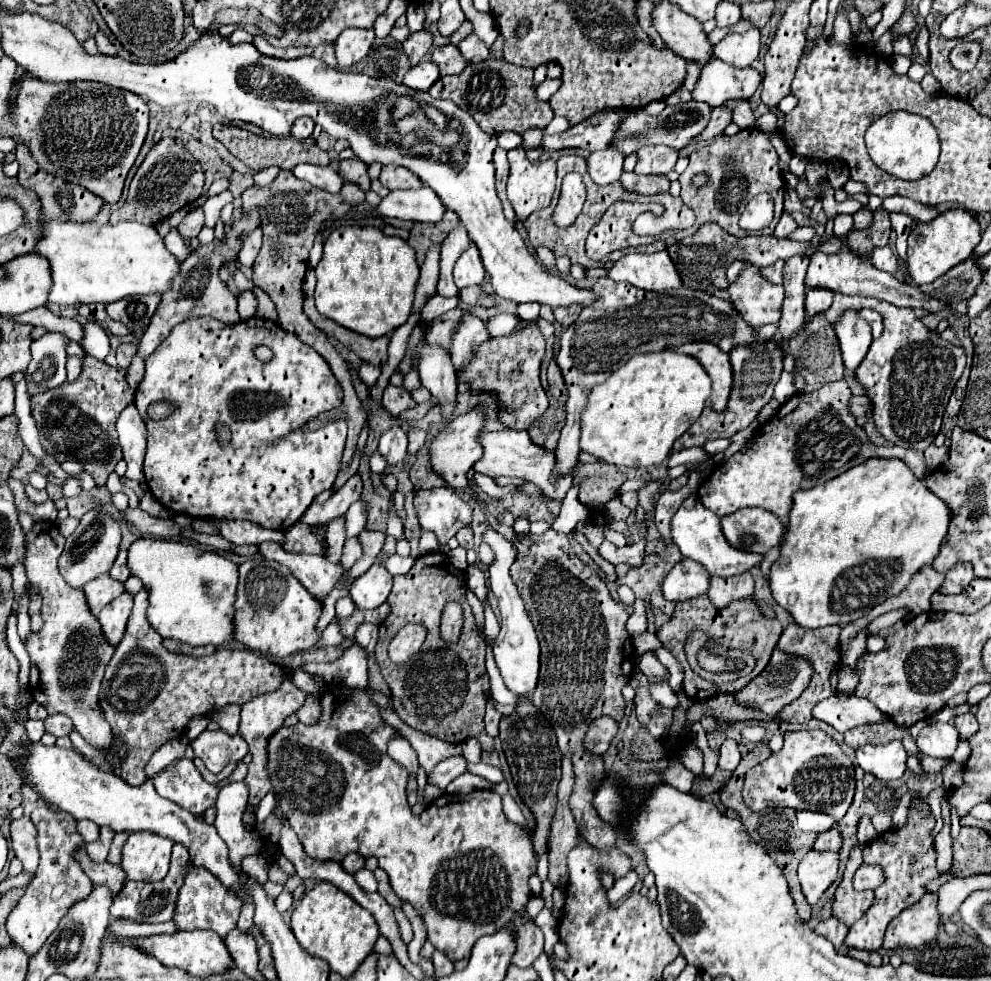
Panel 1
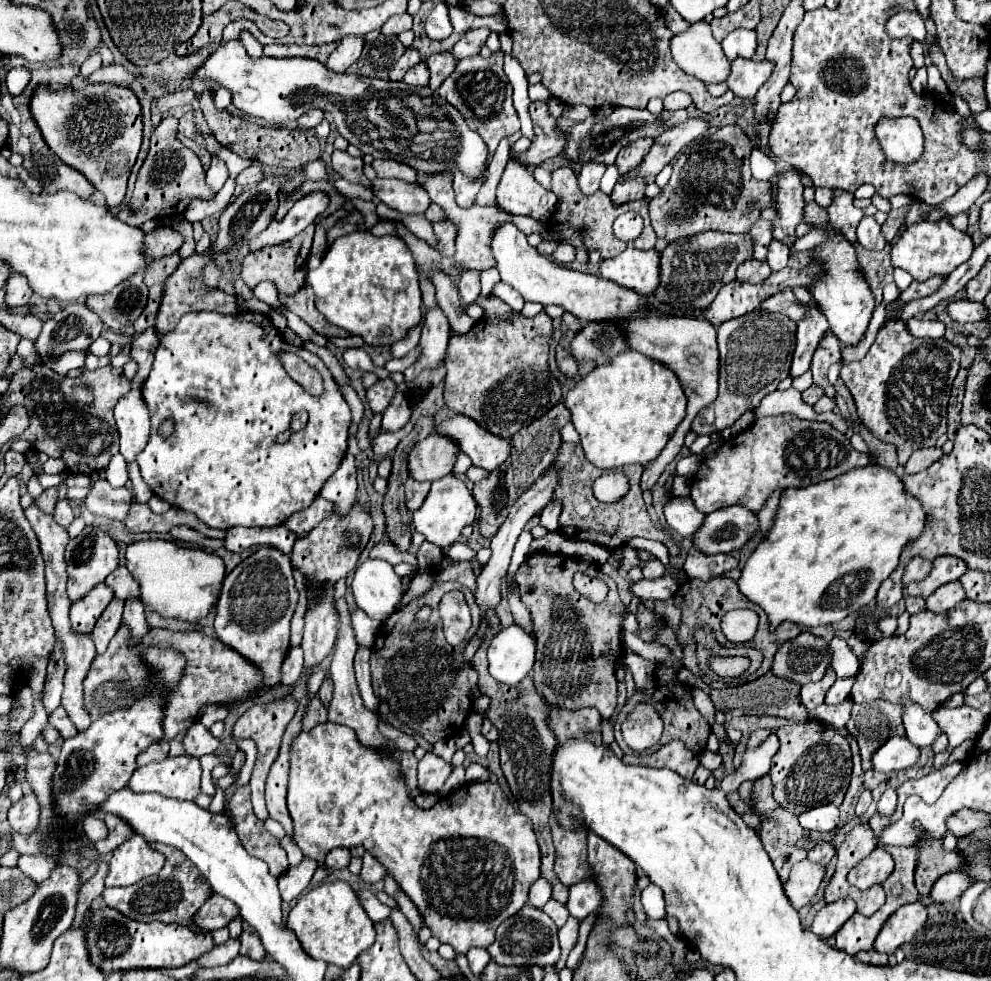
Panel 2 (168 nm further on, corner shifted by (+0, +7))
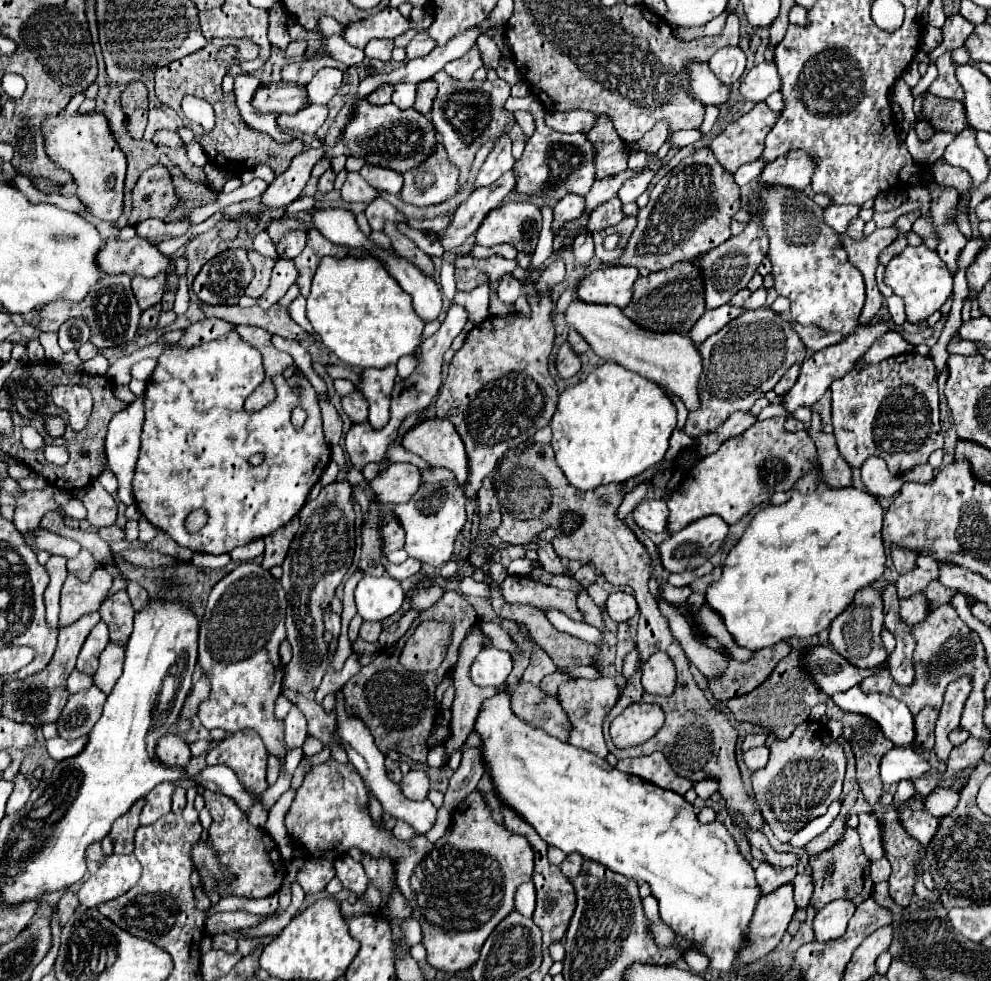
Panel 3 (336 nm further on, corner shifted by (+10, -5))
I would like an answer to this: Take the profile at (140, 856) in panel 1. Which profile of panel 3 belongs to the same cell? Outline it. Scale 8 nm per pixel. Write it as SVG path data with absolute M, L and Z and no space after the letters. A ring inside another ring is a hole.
M134 854L108 856L104 864L84 882L78 900L86 908L96 908L102 902L114 900L128 892L142 876L142 866Z

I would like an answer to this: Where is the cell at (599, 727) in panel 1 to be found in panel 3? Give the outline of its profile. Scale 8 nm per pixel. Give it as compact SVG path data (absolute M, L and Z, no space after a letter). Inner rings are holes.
M518 684L512 696L512 710L518 718L532 726L542 728L546 734L566 742L570 734L570 722L560 702L554 696L546 696L534 684Z

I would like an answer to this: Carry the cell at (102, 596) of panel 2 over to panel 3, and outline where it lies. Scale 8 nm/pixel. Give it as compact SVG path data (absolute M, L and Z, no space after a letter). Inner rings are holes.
M92 612L82 616L82 620L60 628L60 636L58 636L58 646L56 652L48 664L46 670L36 672L34 676L26 676L26 680L8 680L6 688L2 690L2 716L20 722L20 724L30 724L30 726L42 726L48 722L56 722L70 692L66 688L66 676L70 676L70 672L76 668L76 656L86 640L86 636L90 634L90 630L100 622L100 614Z

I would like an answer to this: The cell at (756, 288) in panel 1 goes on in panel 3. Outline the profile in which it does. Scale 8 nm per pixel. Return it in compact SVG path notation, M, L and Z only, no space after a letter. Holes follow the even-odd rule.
M792 322L792 326L800 334L800 338L804 340L806 348L810 348L814 352L824 350L828 346L834 346L834 344L838 344L842 340L840 332L826 332L826 330L818 328L818 326L800 326L800 324L794 324L794 322Z

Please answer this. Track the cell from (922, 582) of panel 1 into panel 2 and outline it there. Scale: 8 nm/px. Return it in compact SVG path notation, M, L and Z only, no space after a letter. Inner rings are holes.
M916 556L916 560L910 560L908 566L904 568L902 586L908 586L914 580L924 580L924 576L928 576L928 572L932 572L932 562L924 560L922 556Z

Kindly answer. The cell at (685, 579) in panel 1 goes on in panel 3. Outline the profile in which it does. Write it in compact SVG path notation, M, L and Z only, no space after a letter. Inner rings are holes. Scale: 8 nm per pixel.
M614 592L606 600L606 612L614 622L626 622L638 612L638 604L634 596L628 596L626 592Z

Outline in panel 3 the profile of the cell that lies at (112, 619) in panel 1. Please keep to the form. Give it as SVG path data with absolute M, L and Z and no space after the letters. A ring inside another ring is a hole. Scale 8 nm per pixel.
M100 622L98 626L94 626L94 630L88 634L80 654L78 654L78 664L76 668L88 676L92 676L98 668L98 656L100 652L106 648L106 644L110 642L108 638L108 626L104 622Z

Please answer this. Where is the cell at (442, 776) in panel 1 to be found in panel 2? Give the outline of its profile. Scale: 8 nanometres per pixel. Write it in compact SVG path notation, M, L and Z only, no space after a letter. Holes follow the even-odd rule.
M428 752L418 762L418 788L422 792L440 792L450 774L452 774L452 764Z

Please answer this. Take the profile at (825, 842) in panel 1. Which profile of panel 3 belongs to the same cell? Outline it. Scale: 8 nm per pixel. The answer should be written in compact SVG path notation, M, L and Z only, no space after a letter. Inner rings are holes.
M798 874L794 878L794 900L796 900L796 906L798 908L808 908L812 892L814 892L812 878L806 876L806 874Z

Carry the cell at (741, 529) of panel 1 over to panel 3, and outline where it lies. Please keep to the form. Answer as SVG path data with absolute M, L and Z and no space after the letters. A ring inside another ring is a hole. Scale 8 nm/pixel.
M704 516L702 520L694 520L690 528L682 528L682 532L670 534L664 542L658 544L660 560L664 570L668 572L684 572L684 570L694 570L702 562L710 560L710 556L724 544L728 536L728 524L720 516Z

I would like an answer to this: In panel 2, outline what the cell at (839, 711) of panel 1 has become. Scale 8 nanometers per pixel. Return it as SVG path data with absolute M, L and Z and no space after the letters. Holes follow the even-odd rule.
M846 698L844 702L840 704L826 704L822 702L820 706L816 706L812 712L808 712L808 718L810 720L820 720L820 722L826 722L826 724L832 724L836 728L844 728L844 724L848 722L850 718L850 710L854 706L854 700L852 698Z

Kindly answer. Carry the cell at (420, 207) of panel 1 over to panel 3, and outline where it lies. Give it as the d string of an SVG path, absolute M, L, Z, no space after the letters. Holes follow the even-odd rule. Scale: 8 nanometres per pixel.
M348 172L346 182L342 186L342 198L346 202L370 202L378 196L378 192L366 184L366 180L360 176L360 172Z

